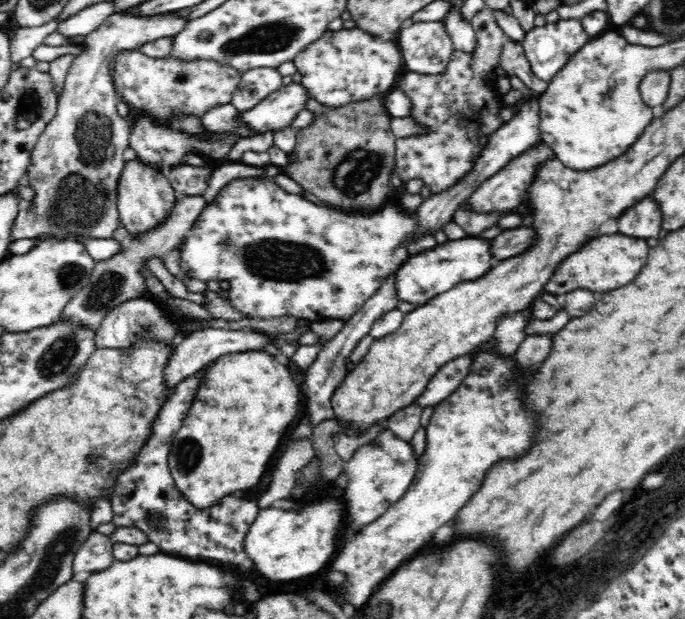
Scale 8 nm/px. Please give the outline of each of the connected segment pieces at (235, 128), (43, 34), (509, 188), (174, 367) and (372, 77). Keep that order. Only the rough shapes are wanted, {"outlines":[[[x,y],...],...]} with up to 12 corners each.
{"outlines":[[[232,104],[210,109],[200,120],[211,132],[258,136],[240,123]],[[57,18],[43,26],[21,28],[11,44],[11,62],[18,65],[44,39],[56,32]],[[542,142],[487,178],[464,205],[505,213],[523,202],[551,158]],[[206,328],[187,334],[165,366],[165,389],[219,356],[262,351],[272,336]],[[356,27],[292,62],[325,107],[386,96],[401,50]]]}

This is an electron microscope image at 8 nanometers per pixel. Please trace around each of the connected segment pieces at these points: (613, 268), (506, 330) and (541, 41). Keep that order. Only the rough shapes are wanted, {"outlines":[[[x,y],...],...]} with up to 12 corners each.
{"outlines":[[[594,238],[557,266],[543,291],[616,290],[646,264],[646,240]],[[531,312],[507,314],[493,337],[500,357],[515,354],[527,337]],[[580,19],[527,32],[521,44],[549,84],[591,40]]]}

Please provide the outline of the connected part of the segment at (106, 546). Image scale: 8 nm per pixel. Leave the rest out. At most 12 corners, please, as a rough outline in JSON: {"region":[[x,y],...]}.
{"region":[[94,531],[73,560],[73,574],[114,562],[110,536]]}

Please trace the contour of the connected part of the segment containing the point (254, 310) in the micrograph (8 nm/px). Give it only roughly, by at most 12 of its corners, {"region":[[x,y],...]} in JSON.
{"region":[[235,178],[179,265],[267,321],[348,320],[417,213]]}

